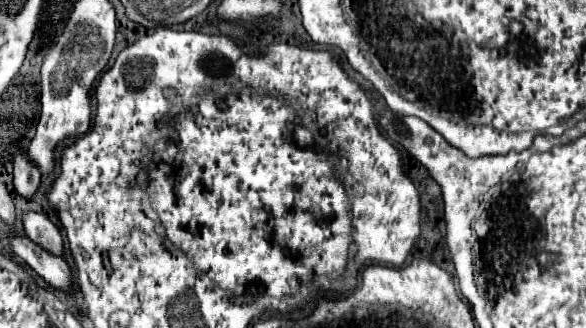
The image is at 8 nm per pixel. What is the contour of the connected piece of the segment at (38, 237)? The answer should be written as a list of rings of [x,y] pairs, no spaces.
[[[25,212],[23,226],[27,230],[27,236],[43,250],[47,250],[49,254],[63,256],[63,236],[47,216],[37,212]]]

